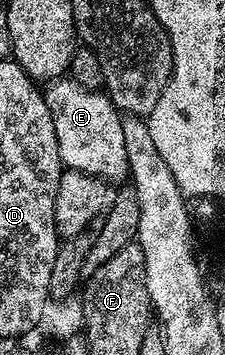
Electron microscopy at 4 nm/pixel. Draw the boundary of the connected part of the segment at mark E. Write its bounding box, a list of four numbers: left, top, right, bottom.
[45,78,128,181]

